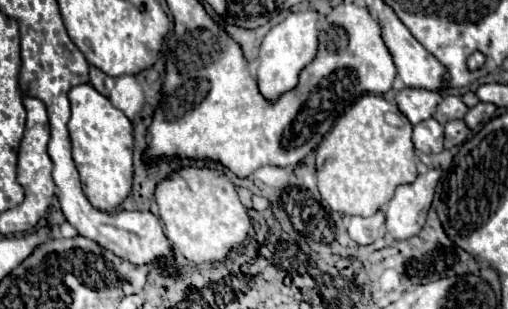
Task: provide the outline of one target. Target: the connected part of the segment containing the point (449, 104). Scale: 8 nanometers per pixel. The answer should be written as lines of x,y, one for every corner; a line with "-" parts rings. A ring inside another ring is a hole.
448,95
438,105
438,109
434,113
434,119
444,125
444,123
448,123
452,119
462,119
466,115
466,111
468,111
468,107
462,103
462,99
458,95

